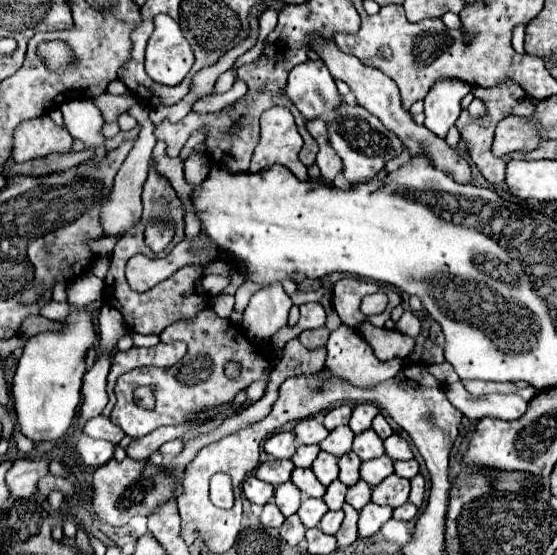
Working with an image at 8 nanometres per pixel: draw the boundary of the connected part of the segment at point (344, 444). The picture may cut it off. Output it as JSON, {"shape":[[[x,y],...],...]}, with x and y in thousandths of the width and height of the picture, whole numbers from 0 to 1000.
{"shape":[[[612,768],[612,771],[601,771],[573,804],[576,804],[576,811],[612,825],[616,818],[623,818],[630,811],[634,789],[637,789],[634,775],[627,768]]]}

